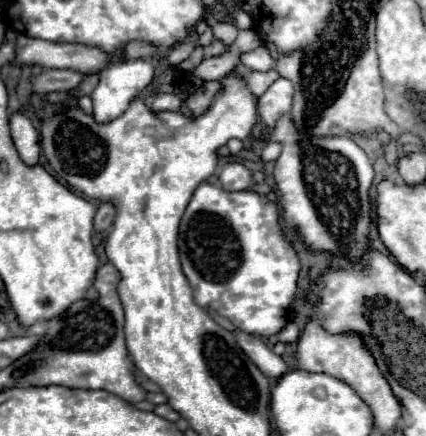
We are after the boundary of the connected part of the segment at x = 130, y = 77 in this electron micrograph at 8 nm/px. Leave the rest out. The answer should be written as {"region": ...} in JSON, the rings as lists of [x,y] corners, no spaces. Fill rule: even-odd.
{"region":[[[124,60],[110,64],[100,72],[100,82],[90,94],[94,102],[94,120],[110,122],[126,112],[128,104],[152,82],[154,66],[146,60]]]}

